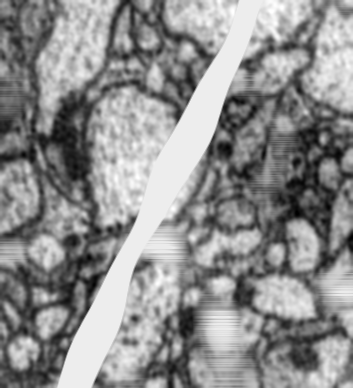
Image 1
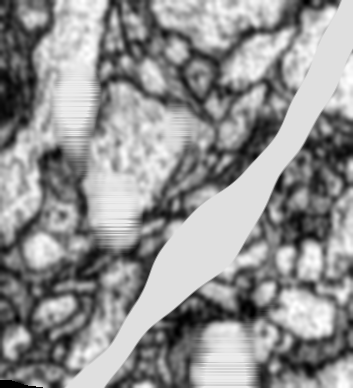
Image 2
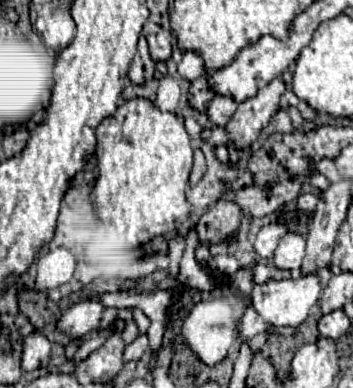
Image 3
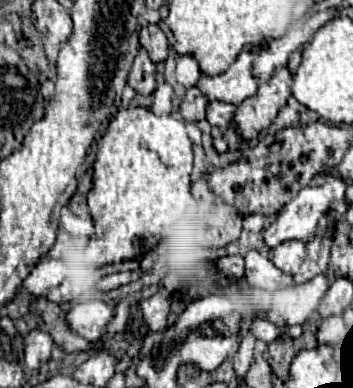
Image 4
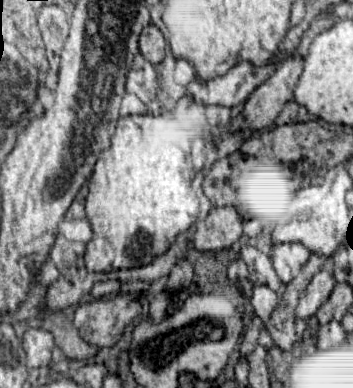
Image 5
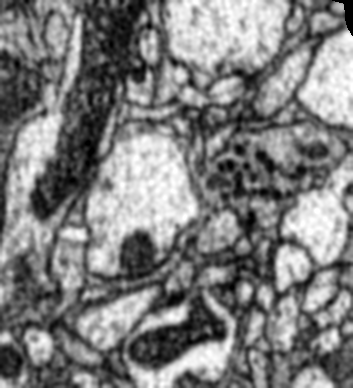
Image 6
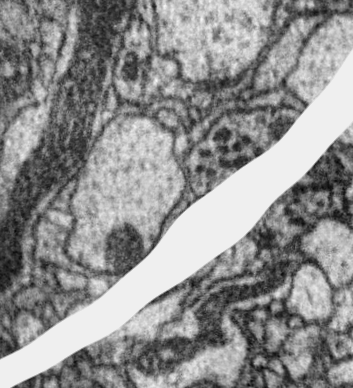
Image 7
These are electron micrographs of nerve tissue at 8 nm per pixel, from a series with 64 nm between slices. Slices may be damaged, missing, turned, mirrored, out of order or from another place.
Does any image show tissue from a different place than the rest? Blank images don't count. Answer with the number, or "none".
none

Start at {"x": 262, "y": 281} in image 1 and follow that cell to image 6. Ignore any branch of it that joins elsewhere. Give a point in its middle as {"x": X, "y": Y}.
{"x": 323, "y": 287}

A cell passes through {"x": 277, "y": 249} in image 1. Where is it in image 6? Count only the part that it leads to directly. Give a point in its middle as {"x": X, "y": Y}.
{"x": 319, "y": 223}

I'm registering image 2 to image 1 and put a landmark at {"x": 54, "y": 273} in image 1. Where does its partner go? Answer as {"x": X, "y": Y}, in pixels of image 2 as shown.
{"x": 46, "y": 265}

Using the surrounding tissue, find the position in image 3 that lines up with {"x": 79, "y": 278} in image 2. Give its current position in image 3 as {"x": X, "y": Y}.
{"x": 94, "y": 288}

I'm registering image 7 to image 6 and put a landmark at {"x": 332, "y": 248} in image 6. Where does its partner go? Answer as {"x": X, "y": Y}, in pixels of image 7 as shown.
{"x": 347, "y": 265}

